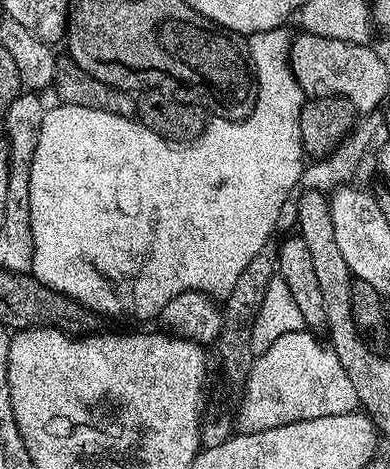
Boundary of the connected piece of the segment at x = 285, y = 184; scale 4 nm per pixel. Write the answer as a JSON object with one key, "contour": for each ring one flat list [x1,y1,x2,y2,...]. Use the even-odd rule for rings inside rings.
{"contour":[[288,30,264,31,248,36,247,50,249,61,254,68,265,67,265,80,260,80,253,100,253,112,243,119,210,118,201,131,201,135,192,141,170,141,147,129,136,118,128,115,116,115,103,109,87,109,79,105,61,103,50,106,42,119,38,131,38,141,34,155,28,166,27,183,31,187,31,230,37,234,37,275,40,279,52,281,60,287,60,292,71,297,77,303,88,307,98,316,110,315,113,319,149,319,160,316,163,305,179,293,201,291,214,297,228,297,235,289,245,266,254,257,266,250,265,242,278,230,277,218,285,203,290,202,293,186,301,181,306,160,301,149,299,117,301,108,307,102,307,96,295,81,289,68,289,44,291,35]]}

